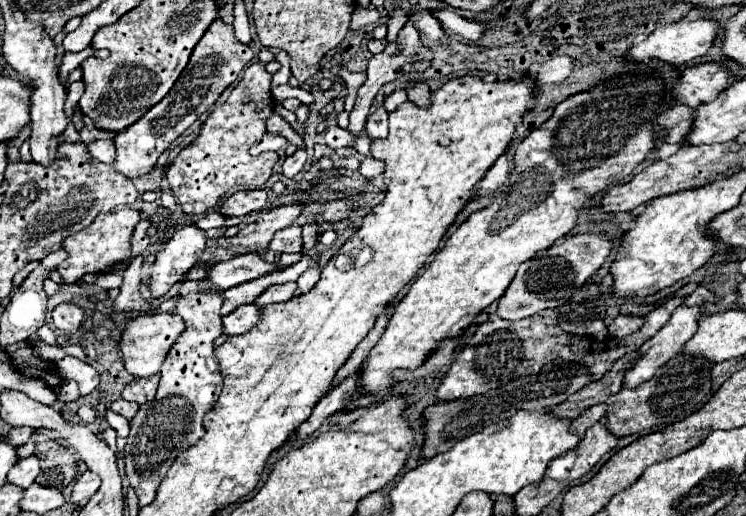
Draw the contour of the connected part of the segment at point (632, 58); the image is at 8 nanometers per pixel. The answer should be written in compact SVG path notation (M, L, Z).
M679 20L679 22L673 22L673 24L667 24L667 26L661 26L657 28L653 34L649 34L645 40L637 42L625 56L625 60L629 62L651 62L651 60L661 60L661 62L669 62L673 66L681 66L681 64L687 64L691 62L693 58L699 58L703 56L713 40L715 40L715 34L717 34L717 28L719 28L719 22L715 20Z

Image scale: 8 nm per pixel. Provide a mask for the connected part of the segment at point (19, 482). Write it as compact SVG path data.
M29 456L25 460L19 460L11 468L11 472L7 474L7 482L15 484L19 488L27 488L27 486L31 486L35 482L37 474L39 474L39 458L37 456Z

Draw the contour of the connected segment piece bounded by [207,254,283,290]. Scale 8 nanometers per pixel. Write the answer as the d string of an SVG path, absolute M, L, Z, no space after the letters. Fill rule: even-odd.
M245 254L245 256L235 256L227 262L219 262L209 270L207 282L215 284L219 290L237 286L241 282L261 278L273 270L281 270L283 266L279 262L269 262L259 254Z

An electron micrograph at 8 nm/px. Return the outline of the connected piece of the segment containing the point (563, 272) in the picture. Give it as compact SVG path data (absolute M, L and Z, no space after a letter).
M579 234L579 236L557 240L551 248L537 252L531 260L521 264L521 268L517 270L517 276L513 278L505 294L499 298L499 306L497 306L499 318L521 320L547 308L559 308L583 286L583 282L593 272L601 268L611 248L613 244L609 236Z

